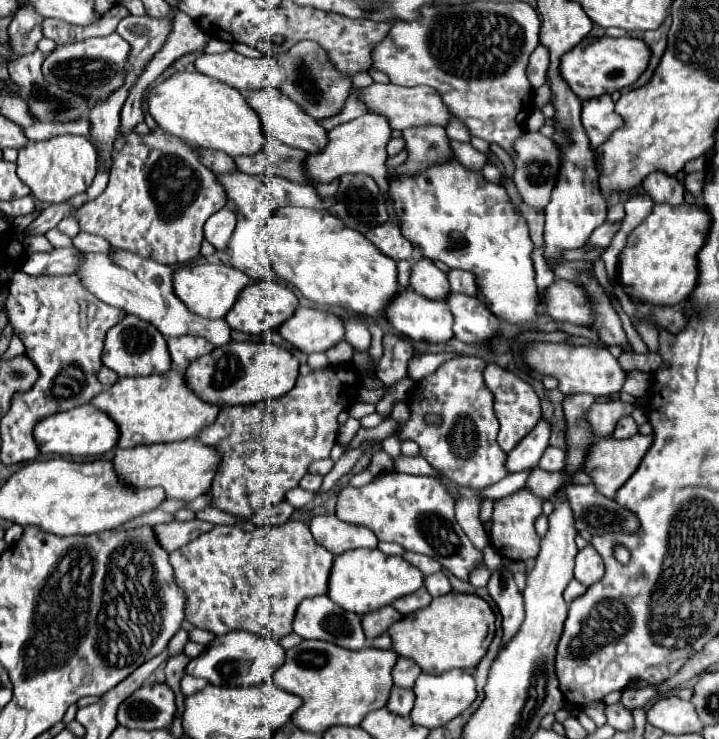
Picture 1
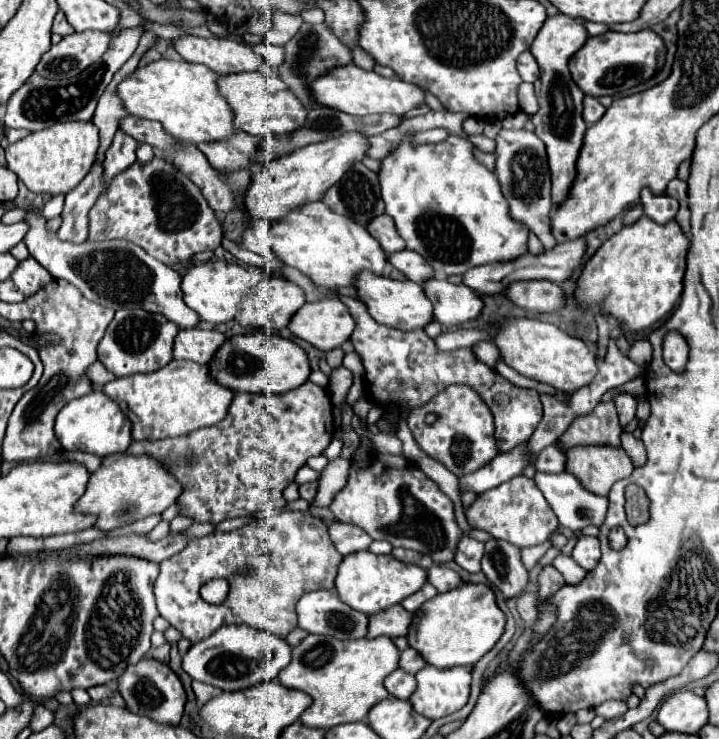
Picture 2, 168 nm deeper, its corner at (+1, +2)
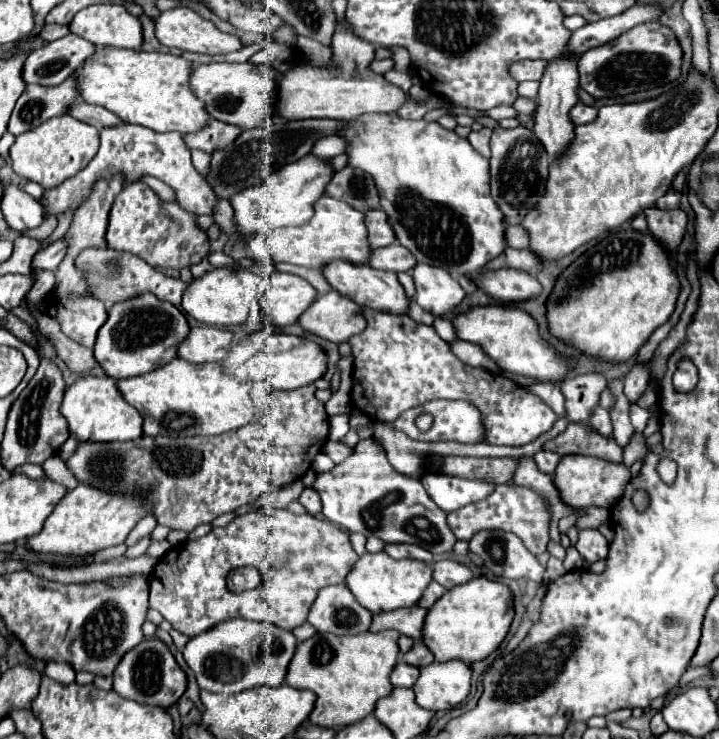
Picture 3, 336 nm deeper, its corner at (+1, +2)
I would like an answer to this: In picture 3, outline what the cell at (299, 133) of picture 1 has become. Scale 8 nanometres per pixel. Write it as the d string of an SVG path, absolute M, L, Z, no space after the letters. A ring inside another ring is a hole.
M208 63L194 67L188 83L192 93L204 101L212 119L232 123L242 129L252 129L270 119L270 105L278 79L270 69L256 67L252 63Z

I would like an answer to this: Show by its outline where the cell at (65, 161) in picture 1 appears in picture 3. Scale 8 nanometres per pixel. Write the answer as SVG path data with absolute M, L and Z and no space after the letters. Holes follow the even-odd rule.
M58 115L16 137L16 143L10 149L10 161L18 175L40 183L46 189L56 187L70 175L76 175L82 167L86 167L86 163L90 163L90 159L96 155L98 147L100 139L96 127L86 125L70 115Z

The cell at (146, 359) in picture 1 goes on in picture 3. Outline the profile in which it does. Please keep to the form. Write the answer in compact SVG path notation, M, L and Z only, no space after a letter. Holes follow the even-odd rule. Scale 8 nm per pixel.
M144 293L114 303L108 309L108 319L100 327L96 337L94 359L106 371L106 375L116 381L136 377L170 363L176 357L178 345L184 341L186 335L188 335L188 321L182 315L182 311L178 311L168 301L160 301L152 293Z

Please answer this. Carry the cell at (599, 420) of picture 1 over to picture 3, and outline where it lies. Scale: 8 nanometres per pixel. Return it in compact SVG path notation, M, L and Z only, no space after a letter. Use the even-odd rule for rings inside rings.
M570 423L564 433L546 441L542 449L558 455L592 455L622 463L622 447L614 439L602 439L602 435L590 431L588 423Z

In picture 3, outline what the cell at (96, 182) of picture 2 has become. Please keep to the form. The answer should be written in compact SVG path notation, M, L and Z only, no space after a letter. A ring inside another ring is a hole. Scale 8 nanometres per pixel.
M54 241L52 245L48 245L46 249L40 249L34 259L32 259L32 269L48 269L48 271L56 271L62 255L64 255L66 247L62 241Z

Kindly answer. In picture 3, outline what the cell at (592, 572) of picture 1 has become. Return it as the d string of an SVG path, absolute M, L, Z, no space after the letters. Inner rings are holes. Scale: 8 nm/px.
M580 529L576 549L588 563L608 557L608 541L598 529Z

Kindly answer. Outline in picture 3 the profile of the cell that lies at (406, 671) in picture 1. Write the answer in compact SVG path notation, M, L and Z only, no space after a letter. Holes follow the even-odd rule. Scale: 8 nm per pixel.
M416 641L416 643L414 643L414 647L412 647L408 653L404 653L404 655L402 655L402 659L404 659L406 663L410 663L410 665L426 667L428 663L432 663L432 661L434 661L434 655L432 655L432 651L430 651L422 641Z

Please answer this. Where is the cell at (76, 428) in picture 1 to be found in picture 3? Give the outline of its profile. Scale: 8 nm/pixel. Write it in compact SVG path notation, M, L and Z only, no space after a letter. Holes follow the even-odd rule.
M84 375L78 377L64 393L64 401L60 407L62 415L68 421L68 427L72 433L78 435L80 441L130 441L138 439L142 435L142 415L138 413L136 407L126 403L116 387L116 381L112 377L94 377L94 375Z

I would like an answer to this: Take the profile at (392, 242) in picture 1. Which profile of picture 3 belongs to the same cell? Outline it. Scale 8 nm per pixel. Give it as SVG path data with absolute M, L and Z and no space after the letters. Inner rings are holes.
M372 209L364 215L364 223L368 229L368 243L372 249L386 247L396 241L396 235L386 219L386 213L382 209Z

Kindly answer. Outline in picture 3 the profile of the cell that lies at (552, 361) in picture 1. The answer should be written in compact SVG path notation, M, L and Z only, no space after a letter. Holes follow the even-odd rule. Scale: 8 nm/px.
M502 305L472 307L464 313L454 315L450 323L454 325L458 339L478 345L504 371L512 371L526 377L538 377L550 383L556 383L570 373L570 365L564 363L554 353L554 349L540 339L536 321L518 307L502 307Z

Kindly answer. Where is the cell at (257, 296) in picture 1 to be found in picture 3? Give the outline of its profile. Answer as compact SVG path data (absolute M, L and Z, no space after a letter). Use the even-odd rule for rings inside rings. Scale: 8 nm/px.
M274 271L270 275L270 289L260 301L262 317L278 327L292 325L314 303L316 297L316 287L312 287L306 279L292 273Z

